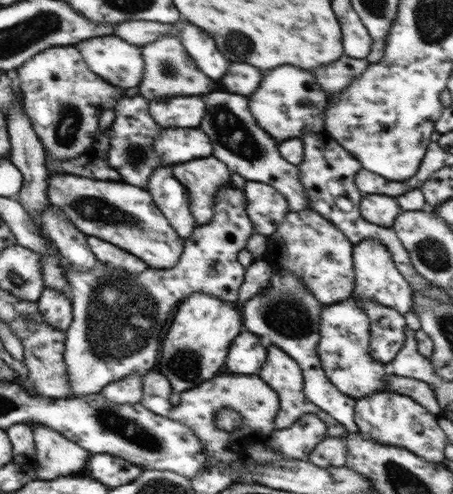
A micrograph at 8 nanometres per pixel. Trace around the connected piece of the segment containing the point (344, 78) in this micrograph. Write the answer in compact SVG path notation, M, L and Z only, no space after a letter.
M343 54L336 59L336 62L316 68L314 76L328 94L334 95L334 93L342 93L354 77L362 75L368 65L366 58L355 59Z

